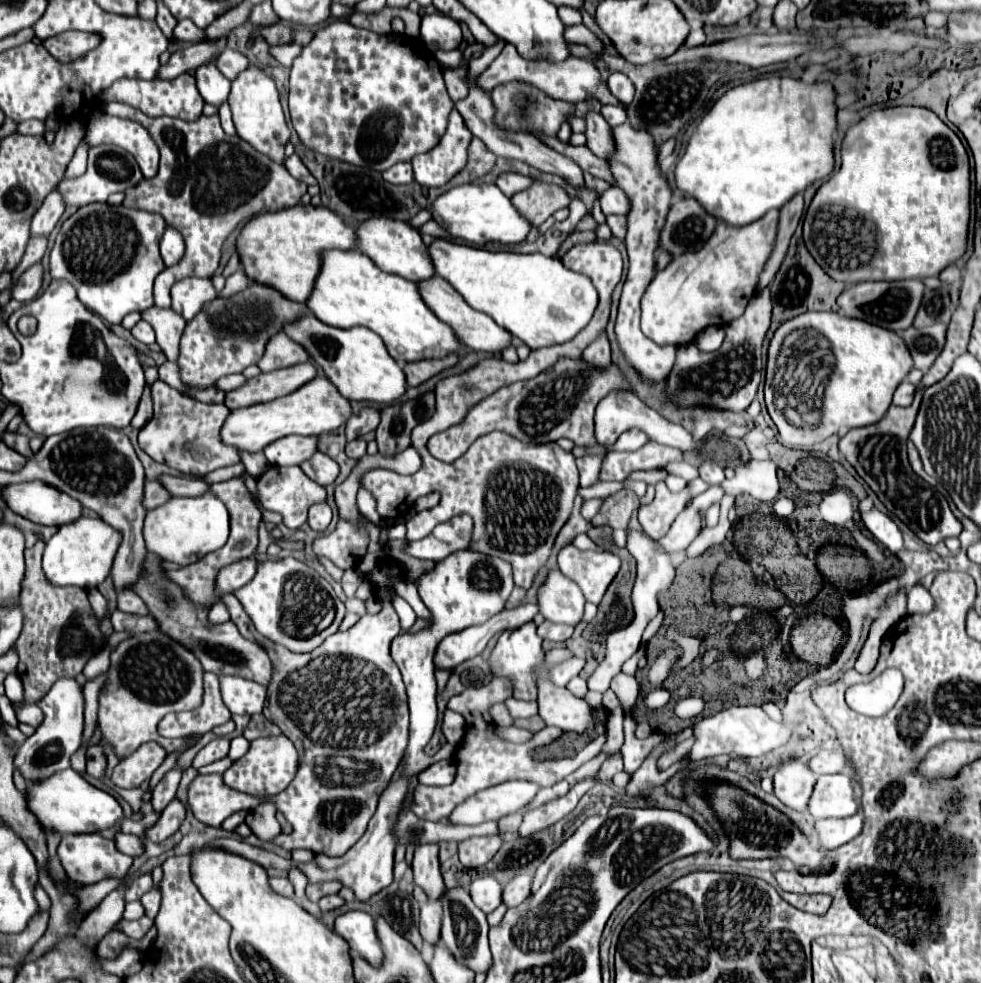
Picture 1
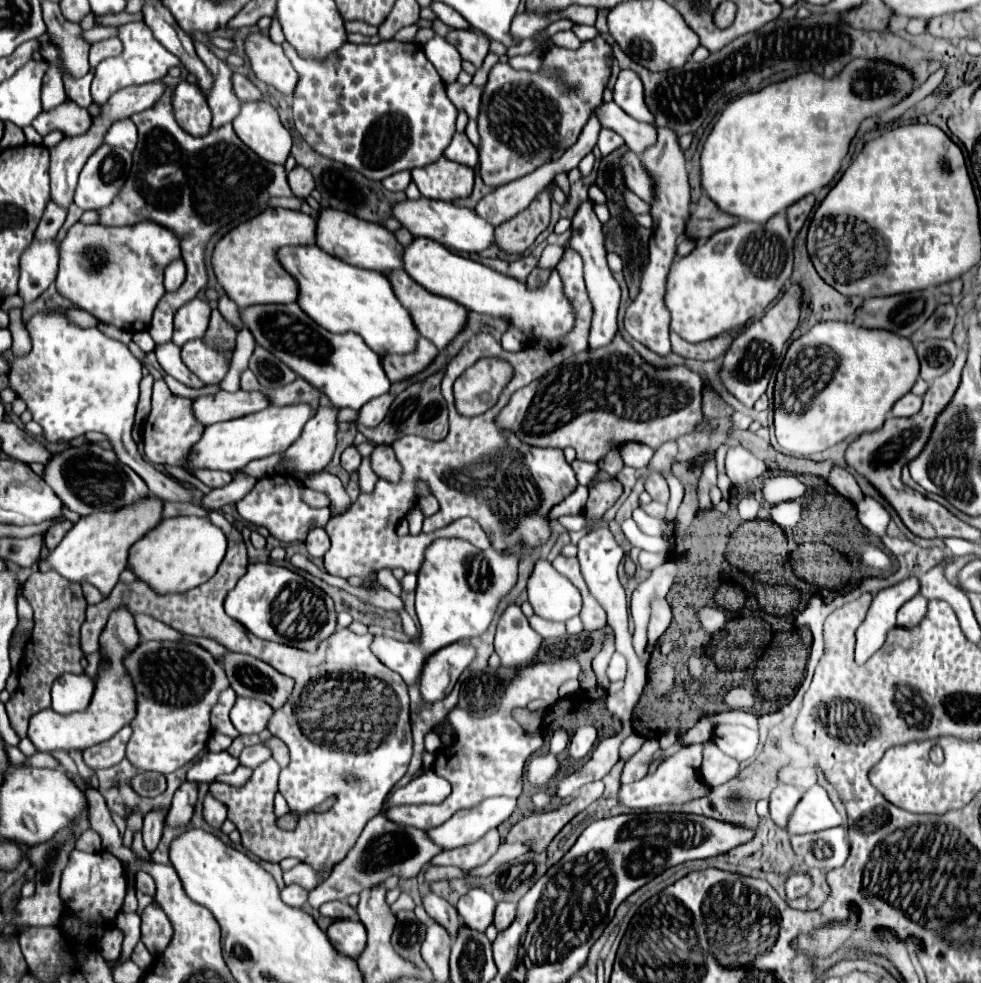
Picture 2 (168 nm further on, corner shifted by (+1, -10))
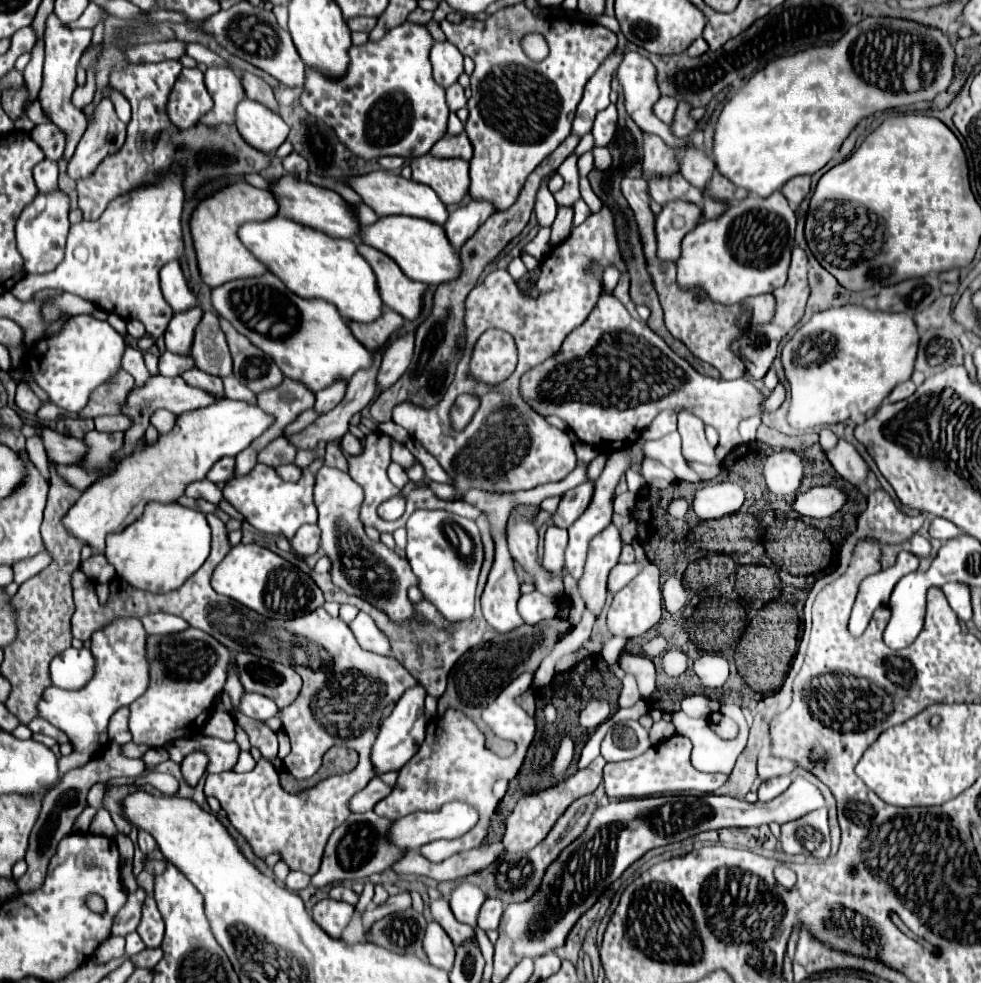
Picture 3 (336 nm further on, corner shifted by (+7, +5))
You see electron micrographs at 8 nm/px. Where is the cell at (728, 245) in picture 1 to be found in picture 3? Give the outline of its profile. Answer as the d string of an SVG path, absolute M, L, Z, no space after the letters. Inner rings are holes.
M780 191L764 199L748 195L732 203L722 217L702 221L684 237L682 255L676 261L678 283L682 287L702 287L712 301L722 305L738 303L742 297L772 293L786 283L794 229L796 213Z

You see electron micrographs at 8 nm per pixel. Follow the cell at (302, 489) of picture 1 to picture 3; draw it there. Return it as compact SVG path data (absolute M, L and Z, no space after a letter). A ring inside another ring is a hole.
M316 457L308 467L302 467L302 477L298 483L286 483L278 477L274 469L268 469L264 465L256 465L248 475L236 481L234 485L234 495L232 497L232 481L224 485L224 499L238 511L242 513L244 521L248 521L252 527L256 527L262 533L270 535L284 535L288 539L294 537L294 533L306 525L306 523L316 523L318 513L316 505L312 499L312 489L316 481L316 473L324 465L324 457Z

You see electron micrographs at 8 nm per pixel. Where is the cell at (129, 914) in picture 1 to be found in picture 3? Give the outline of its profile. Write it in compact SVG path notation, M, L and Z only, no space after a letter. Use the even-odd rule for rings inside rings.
M108 937L100 949L94 953L94 961L96 965L102 965L106 961L124 957L124 937Z

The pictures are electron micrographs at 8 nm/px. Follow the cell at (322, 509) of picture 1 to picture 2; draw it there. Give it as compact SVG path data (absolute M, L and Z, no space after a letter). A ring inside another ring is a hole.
M312 528L308 532L308 538L306 538L306 548L308 548L308 554L312 558L324 556L330 548L330 538L328 538L326 530L324 528Z

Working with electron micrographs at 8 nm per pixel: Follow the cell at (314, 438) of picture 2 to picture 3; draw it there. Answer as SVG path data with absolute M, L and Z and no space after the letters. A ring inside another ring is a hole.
M334 381L326 389L318 391L316 393L316 405L314 407L318 411L322 411L322 413L334 409L342 401L342 395L346 393L346 385L348 385L348 381Z

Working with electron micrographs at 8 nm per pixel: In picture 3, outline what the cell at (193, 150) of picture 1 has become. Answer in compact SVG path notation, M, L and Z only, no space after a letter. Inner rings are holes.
M160 61L160 63L128 63L120 71L110 73L110 85L118 87L124 97L132 105L132 119L128 123L128 135L124 147L118 155L106 157L98 169L94 169L88 177L78 181L78 207L86 221L96 221L106 205L138 185L152 183L156 173L166 173L172 163L182 163L186 169L184 189L190 195L202 183L222 177L222 175L246 175L258 173L268 167L270 155L250 147L236 127L220 125L220 127L192 127L186 131L178 131L170 125L166 111L160 109L160 93L170 93L176 77L180 75L182 65L178 61Z

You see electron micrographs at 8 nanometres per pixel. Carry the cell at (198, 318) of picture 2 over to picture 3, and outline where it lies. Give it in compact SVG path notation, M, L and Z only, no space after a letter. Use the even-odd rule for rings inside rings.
M194 307L186 313L178 313L172 317L168 329L166 329L166 349L178 355L190 355L194 331L202 319L202 309Z

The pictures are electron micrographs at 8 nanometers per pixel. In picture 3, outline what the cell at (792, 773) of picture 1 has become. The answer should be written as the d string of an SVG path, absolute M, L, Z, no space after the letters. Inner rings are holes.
M790 775L774 777L774 779L768 779L768 781L760 783L760 787L758 787L758 801L770 801L770 799L778 797L780 793L784 793L788 789L790 783L792 783Z

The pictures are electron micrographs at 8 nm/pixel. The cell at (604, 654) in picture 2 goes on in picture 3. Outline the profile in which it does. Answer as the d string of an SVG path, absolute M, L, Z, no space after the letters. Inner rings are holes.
M608 525L602 533L598 533L590 541L584 575L578 579L578 591L580 591L586 607L594 615L598 615L604 607L606 575L616 565L620 549L622 549L622 539L614 525Z

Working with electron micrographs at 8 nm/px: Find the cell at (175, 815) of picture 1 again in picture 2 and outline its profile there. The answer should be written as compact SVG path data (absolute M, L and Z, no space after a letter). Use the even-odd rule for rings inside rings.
M184 782L172 800L166 824L170 828L182 828L190 822L192 812L194 812L194 804L196 804L196 796L198 796L198 784L196 782Z

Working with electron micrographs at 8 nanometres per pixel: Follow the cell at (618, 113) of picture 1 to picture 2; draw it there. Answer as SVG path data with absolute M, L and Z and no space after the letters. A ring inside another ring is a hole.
M602 128L600 130L600 136L598 136L598 148L602 152L602 156L608 156L610 152L614 152L616 148L624 146L624 140L620 134L608 130L608 128Z

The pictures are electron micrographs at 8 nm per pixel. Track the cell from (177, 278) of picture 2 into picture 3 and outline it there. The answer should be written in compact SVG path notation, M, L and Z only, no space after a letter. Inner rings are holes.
M170 261L162 267L160 285L162 285L164 299L168 301L174 313L182 313L198 305L198 299L190 293L190 287L186 285L186 279L182 275L178 261Z

